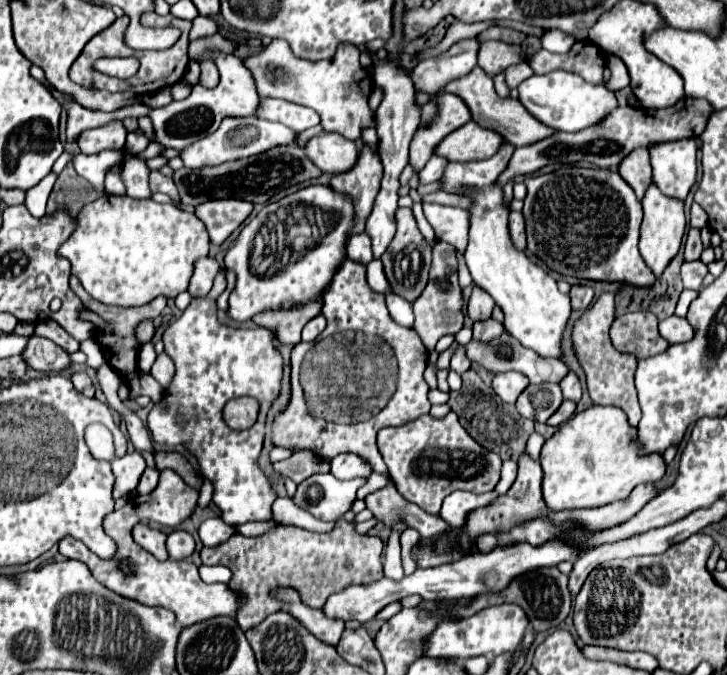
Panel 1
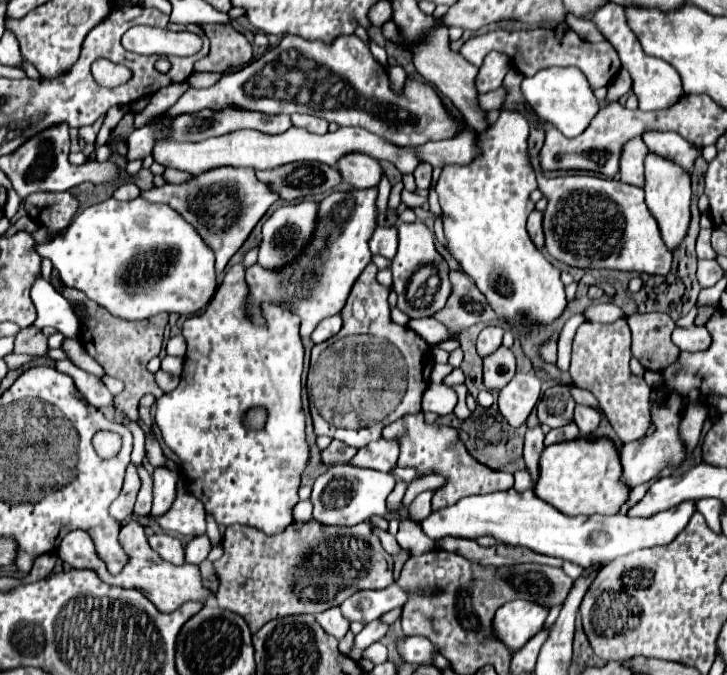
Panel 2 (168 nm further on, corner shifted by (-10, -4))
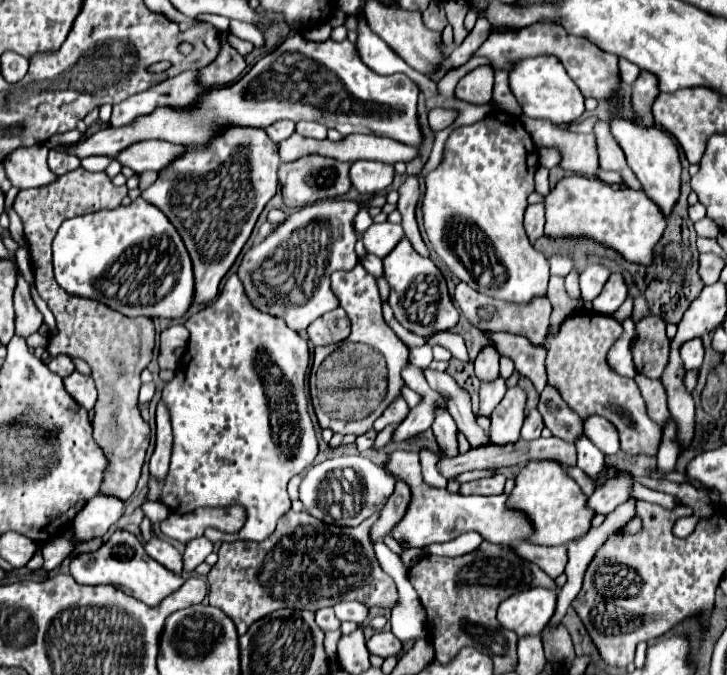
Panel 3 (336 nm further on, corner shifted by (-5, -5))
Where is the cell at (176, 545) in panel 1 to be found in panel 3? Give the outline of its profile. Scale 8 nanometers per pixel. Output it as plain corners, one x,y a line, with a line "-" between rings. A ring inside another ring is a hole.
205,536
191,540
183,552
183,570
185,572
195,570
211,552
213,552
213,544

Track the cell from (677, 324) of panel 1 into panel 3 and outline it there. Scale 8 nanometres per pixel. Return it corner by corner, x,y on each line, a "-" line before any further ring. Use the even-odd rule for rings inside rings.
693,338
681,346
681,360
685,364
685,370
701,368
703,356
705,356
705,348
703,348
701,338

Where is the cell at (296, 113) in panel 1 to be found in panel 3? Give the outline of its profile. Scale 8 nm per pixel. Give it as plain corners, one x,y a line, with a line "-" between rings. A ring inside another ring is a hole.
297,122
297,130
295,132
301,134
301,136
317,138
317,140
327,138
327,128
323,124
317,124
317,122

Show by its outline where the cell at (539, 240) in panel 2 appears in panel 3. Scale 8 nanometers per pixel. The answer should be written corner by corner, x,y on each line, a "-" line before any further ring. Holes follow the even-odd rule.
533,204
525,212
525,232
531,240
531,244
537,242
537,238
543,236
543,226
545,226
545,204

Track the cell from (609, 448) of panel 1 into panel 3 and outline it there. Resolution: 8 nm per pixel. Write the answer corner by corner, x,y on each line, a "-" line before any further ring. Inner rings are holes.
531,460
515,478
515,488
509,494
509,506
525,512
533,526
535,534
529,538
531,544
541,546
559,546
583,536
591,528
593,512
589,512
587,496
581,492
581,486
567,476
567,466
557,460

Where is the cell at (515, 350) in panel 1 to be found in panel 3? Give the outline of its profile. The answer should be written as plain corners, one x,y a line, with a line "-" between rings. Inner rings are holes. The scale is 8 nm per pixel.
587,416
583,420
583,430
593,440
593,444
597,444
597,448
603,454
611,456
611,454
619,452
621,444
619,444
617,428
613,428
613,424
609,424
609,420
605,420
601,416

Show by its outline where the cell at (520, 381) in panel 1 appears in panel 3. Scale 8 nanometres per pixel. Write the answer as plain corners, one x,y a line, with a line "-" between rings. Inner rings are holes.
517,384
507,388
501,404
491,414
491,442
493,444
509,444
519,440
519,430
525,420
525,404
527,392

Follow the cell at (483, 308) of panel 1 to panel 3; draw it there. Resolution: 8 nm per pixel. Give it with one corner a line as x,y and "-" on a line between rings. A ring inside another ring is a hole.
485,344
475,360
475,374
479,380
493,380
499,376
499,356
497,356
497,348
489,348
489,344

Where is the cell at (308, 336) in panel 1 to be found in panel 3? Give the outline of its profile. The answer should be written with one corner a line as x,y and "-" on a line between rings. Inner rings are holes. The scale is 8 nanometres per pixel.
335,308
321,318
317,318
309,328
309,340
315,346
327,346
327,344
337,344
349,336
349,318
345,316
343,308

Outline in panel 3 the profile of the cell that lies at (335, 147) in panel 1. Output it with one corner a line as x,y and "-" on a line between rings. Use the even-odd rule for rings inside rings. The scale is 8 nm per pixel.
357,160
351,164
351,184
361,194
377,194
393,182
393,166
373,160

